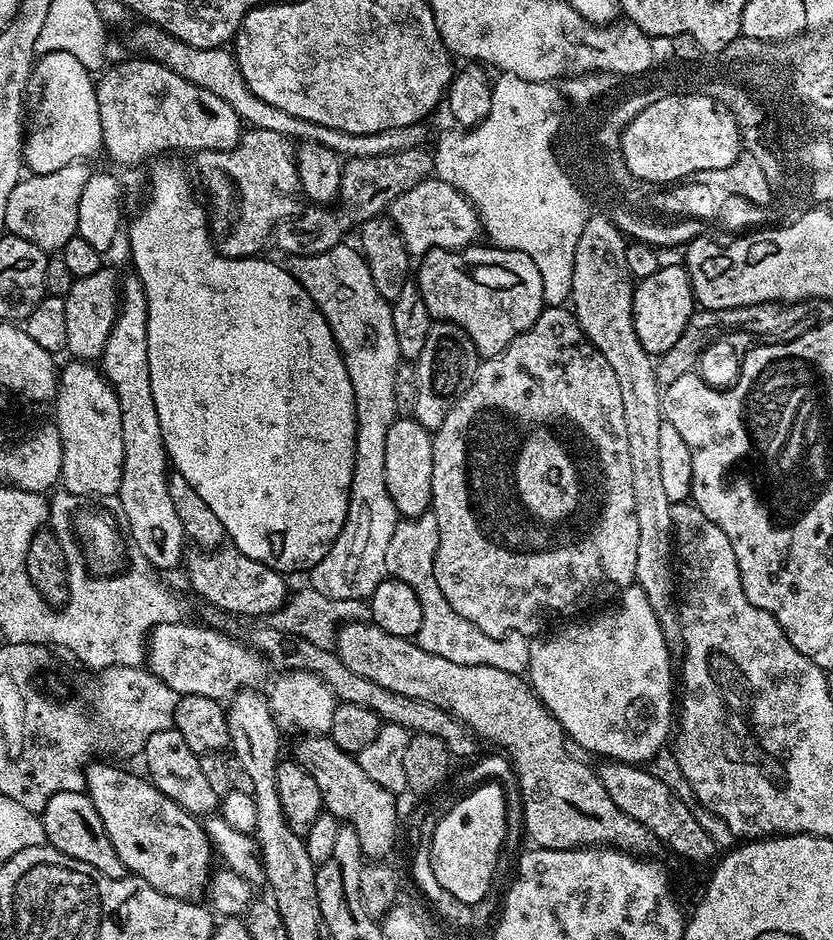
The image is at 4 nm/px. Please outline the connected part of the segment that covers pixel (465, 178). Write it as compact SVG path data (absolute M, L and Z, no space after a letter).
M507 74L501 75L499 77L500 81L495 81L495 83L492 84L492 96L491 96L491 106L490 106L490 118L486 120L486 124L480 128L480 132L478 132L478 129L475 127L473 128L465 128L463 125L451 125L452 128L448 128L441 132L438 142L436 144L436 148L434 147L434 161L433 161L433 173L435 174L435 177L437 179L440 179L444 182L446 182L447 185L454 186L455 189L458 189L460 192L463 193L465 197L473 205L477 207L477 212L480 216L480 222L481 227L483 230L483 233L485 234L485 237L487 236L491 239L489 240L493 245L500 246L503 244L513 244L513 247L519 249L520 252L526 253L530 255L532 258L534 258L534 264L538 268L538 272L542 277L542 284L543 284L543 296L544 301L549 307L561 307L564 303L567 303L569 301L569 298L571 297L572 292L572 284L573 284L573 270L574 270L574 255L575 251L578 246L578 239L582 236L582 229L584 225L586 224L587 220L584 219L584 204L582 204L582 200L580 200L580 196L578 196L578 192L570 186L570 182L564 178L564 174L558 170L558 166L556 166L556 162L554 162L554 158L552 158L552 154L550 154L550 138L552 138L552 132L556 130L556 124L558 124L558 110L560 110L560 100L558 100L558 93L560 93L561 89L557 87L555 83L552 82L545 82L542 80L527 80L526 78L522 78L521 76L510 76Z

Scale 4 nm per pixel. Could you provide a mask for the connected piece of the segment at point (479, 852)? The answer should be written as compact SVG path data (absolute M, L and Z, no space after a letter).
M476 786L470 794L472 796L462 797L461 804L454 805L444 817L436 820L432 835L432 865L434 878L438 878L454 898L478 902L488 893L496 859L504 845L505 798L500 786Z

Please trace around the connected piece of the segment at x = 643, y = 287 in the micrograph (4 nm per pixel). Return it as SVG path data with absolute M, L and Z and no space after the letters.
M665 263L654 274L650 274L650 278L639 281L632 290L632 317L634 334L638 334L642 350L646 350L653 358L658 358L666 350L670 350L670 346L674 346L674 342L682 338L682 330L686 330L696 307L692 280L683 263Z

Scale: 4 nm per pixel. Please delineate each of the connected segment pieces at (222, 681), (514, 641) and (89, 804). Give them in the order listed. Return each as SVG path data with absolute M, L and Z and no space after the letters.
M183 619L169 624L159 624L148 634L146 641L146 668L165 683L170 689L177 692L179 697L186 695L205 695L221 702L227 701L236 695L245 686L260 686L264 675L270 671L265 657L247 643L239 644L227 636L227 631L216 631L206 628L199 622L184 624Z
M429 510L421 516L401 519L392 529L390 546L386 546L384 555L385 573L393 580L406 582L406 586L418 594L418 603L422 605L422 626L414 637L418 647L430 654L450 658L450 662L455 664L494 666L494 670L506 670L515 676L527 673L530 662L529 637L517 632L509 632L506 636L486 634L478 630L478 626L466 622L466 618L462 618L462 614L458 614L450 602L442 598L438 578L434 578L437 550L438 522L436 515Z
M87 791L59 792L46 802L42 813L44 822L44 839L62 854L70 854L70 858L78 858L78 862L86 862L86 866L94 866L106 878L122 879L126 875L124 863L114 854L114 846L110 846L110 838L102 826L102 818L98 818L98 810L94 810L94 802Z

